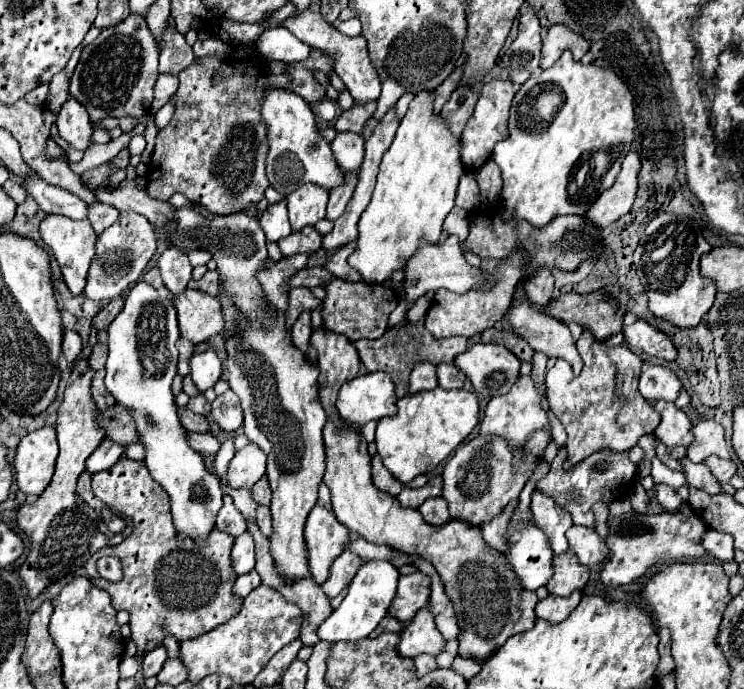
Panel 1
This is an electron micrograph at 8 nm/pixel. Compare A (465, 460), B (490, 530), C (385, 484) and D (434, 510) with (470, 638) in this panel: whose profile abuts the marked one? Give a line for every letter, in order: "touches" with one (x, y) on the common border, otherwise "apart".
A: touches (465, 522)
B: touches (487, 542)
C: touches (376, 486)
D: touches (428, 522)

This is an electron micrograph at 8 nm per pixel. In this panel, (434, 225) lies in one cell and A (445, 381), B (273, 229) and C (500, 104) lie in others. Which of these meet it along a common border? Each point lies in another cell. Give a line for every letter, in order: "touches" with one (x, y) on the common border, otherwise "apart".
A: apart
B: apart
C: touches (461, 153)

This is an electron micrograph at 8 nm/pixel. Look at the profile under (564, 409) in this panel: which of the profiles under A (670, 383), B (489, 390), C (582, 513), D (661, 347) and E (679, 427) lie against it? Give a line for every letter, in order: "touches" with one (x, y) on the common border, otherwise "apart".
A: touches (638, 387)
B: apart
C: touches (587, 456)
D: touches (632, 348)
E: touches (659, 417)

